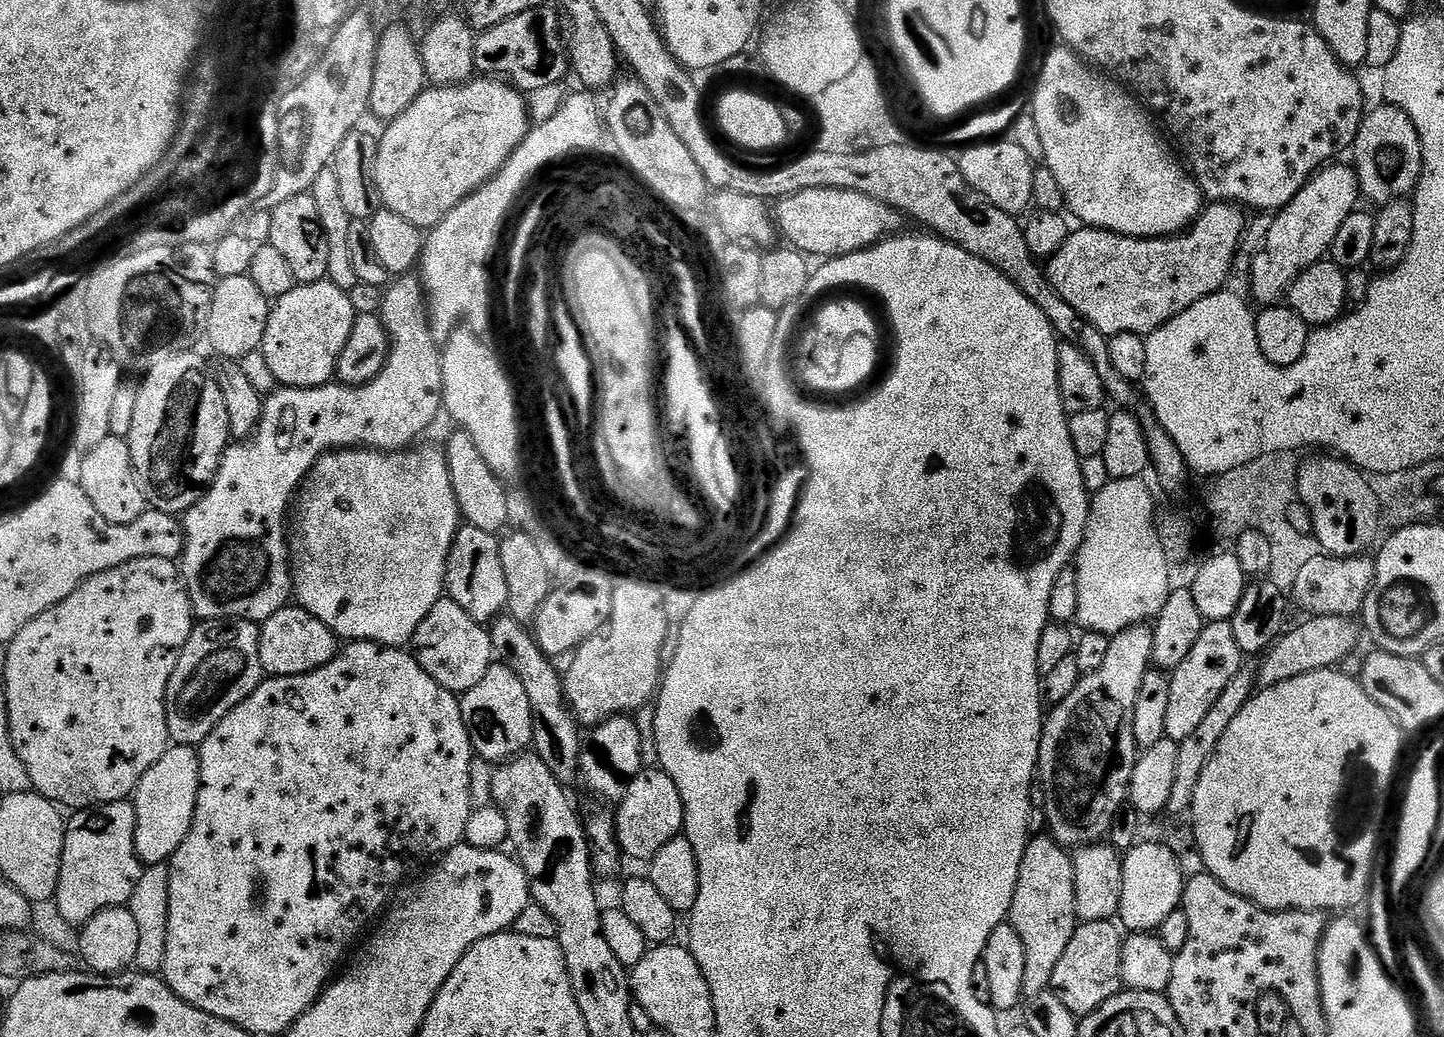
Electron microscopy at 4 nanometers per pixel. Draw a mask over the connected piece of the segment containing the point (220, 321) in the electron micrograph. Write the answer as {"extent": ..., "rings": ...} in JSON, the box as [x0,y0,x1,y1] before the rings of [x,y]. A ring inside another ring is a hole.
{"extent":[206,275,270,359],"rings":[[[251,275],[222,278],[213,292],[206,340],[223,359],[240,359],[257,352],[264,343],[270,312],[268,297],[262,294]]]}

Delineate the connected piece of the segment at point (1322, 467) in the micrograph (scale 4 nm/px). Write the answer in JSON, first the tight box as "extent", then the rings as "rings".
{"extent":[1296,455,1382,556],"rings":[[[1335,455],[1313,456],[1316,456],[1313,460],[1304,460],[1299,465],[1296,486],[1299,503],[1310,510],[1312,536],[1330,556],[1359,556],[1367,553],[1368,547],[1377,543],[1376,531],[1380,528],[1382,511],[1378,496],[1367,485],[1367,475],[1356,465]]]}

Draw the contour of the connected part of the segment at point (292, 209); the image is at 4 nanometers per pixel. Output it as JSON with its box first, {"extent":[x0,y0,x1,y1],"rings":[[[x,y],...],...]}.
{"extent":[267,191,330,284],"rings":[[[311,191],[286,198],[277,208],[271,209],[268,220],[267,243],[279,250],[290,265],[297,284],[313,284],[328,276],[330,246],[326,230],[322,226],[322,214],[318,214],[318,202],[314,202]]]}

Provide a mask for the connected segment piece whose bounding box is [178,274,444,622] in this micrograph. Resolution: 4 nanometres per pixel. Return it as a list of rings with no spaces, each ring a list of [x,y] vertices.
[[[412,274],[393,279],[387,285],[384,293],[384,304],[381,306],[378,315],[386,326],[388,339],[392,341],[392,349],[388,352],[388,357],[380,373],[369,384],[358,384],[355,386],[339,382],[329,382],[317,388],[277,387],[276,391],[265,399],[262,418],[256,426],[255,433],[249,436],[247,440],[229,443],[228,449],[224,451],[222,462],[218,466],[218,474],[214,478],[214,482],[208,488],[208,491],[204,493],[204,497],[190,511],[183,513],[182,531],[184,533],[184,546],[178,557],[178,567],[180,575],[184,578],[184,585],[188,591],[188,597],[192,603],[192,611],[197,621],[250,620],[253,622],[263,622],[269,620],[274,614],[278,614],[278,610],[289,607],[294,593],[292,591],[292,569],[290,567],[290,544],[286,539],[286,524],[284,528],[284,519],[287,516],[289,519],[290,505],[293,503],[298,489],[307,480],[312,467],[327,452],[334,452],[341,448],[372,448],[375,452],[399,452],[407,449],[419,441],[416,439],[435,422],[436,415],[441,415],[444,406],[442,362],[440,361],[442,348],[438,343],[436,333],[432,330],[423,283]]]

